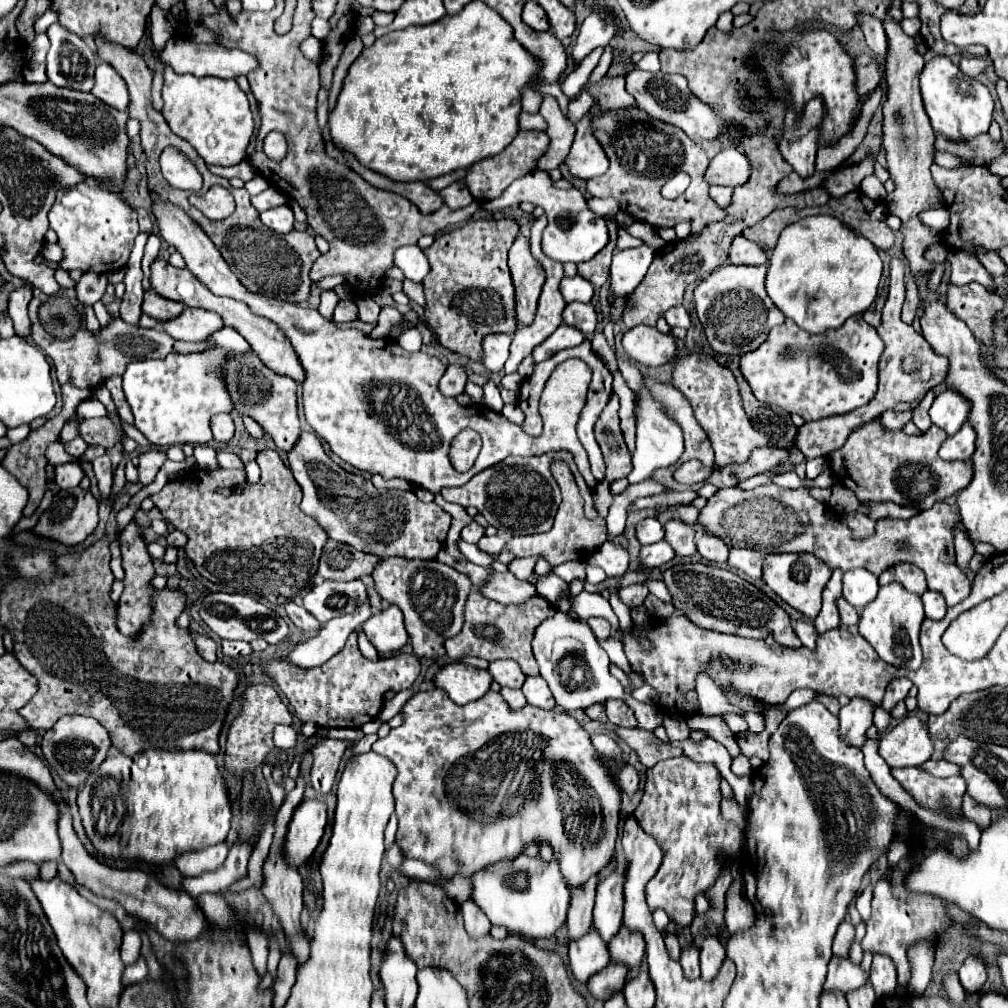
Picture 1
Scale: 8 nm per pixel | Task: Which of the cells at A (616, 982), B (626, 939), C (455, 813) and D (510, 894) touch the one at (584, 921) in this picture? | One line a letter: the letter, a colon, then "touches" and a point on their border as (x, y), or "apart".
A: apart
B: apart
C: touches (584, 882)
D: touches (568, 905)

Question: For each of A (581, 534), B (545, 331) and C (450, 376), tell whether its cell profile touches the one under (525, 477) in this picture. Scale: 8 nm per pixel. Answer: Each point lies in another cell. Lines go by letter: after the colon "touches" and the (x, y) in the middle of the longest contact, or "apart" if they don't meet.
A: touches (560, 495)
B: apart
C: apart

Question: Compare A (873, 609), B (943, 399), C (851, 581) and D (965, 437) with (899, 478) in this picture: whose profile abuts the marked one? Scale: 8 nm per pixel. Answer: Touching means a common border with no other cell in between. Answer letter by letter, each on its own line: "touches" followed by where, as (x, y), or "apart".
A: apart
B: touches (940, 428)
C: apart
D: touches (949, 460)

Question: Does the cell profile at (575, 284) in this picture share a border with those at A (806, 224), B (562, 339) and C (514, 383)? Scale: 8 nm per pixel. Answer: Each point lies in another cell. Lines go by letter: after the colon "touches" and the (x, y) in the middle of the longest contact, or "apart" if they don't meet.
A: apart
B: apart
C: apart

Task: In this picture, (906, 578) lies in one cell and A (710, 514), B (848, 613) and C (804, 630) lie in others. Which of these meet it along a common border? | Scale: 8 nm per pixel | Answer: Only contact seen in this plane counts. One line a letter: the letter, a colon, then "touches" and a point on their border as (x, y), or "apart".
A: touches (913, 564)
B: apart
C: apart

